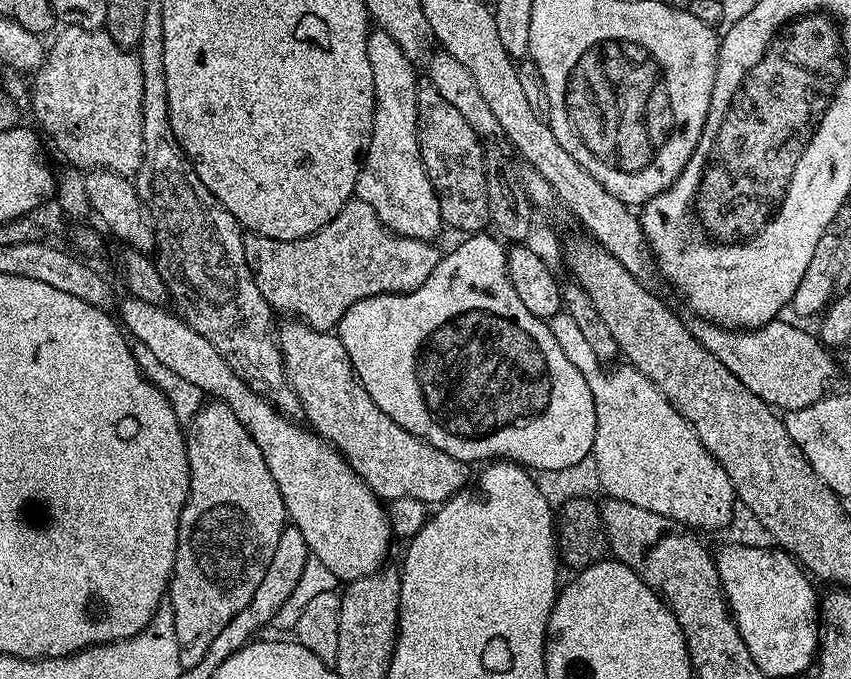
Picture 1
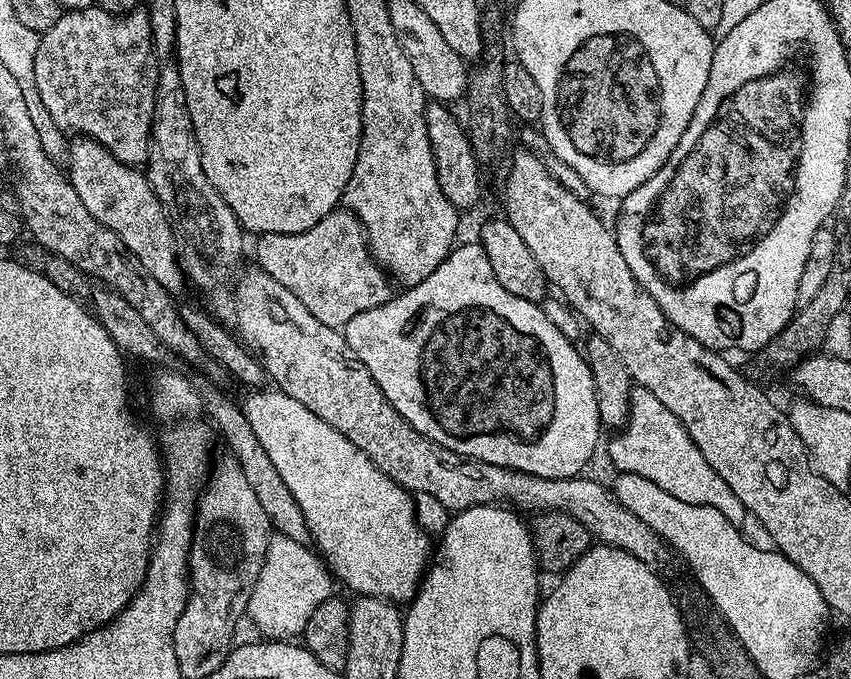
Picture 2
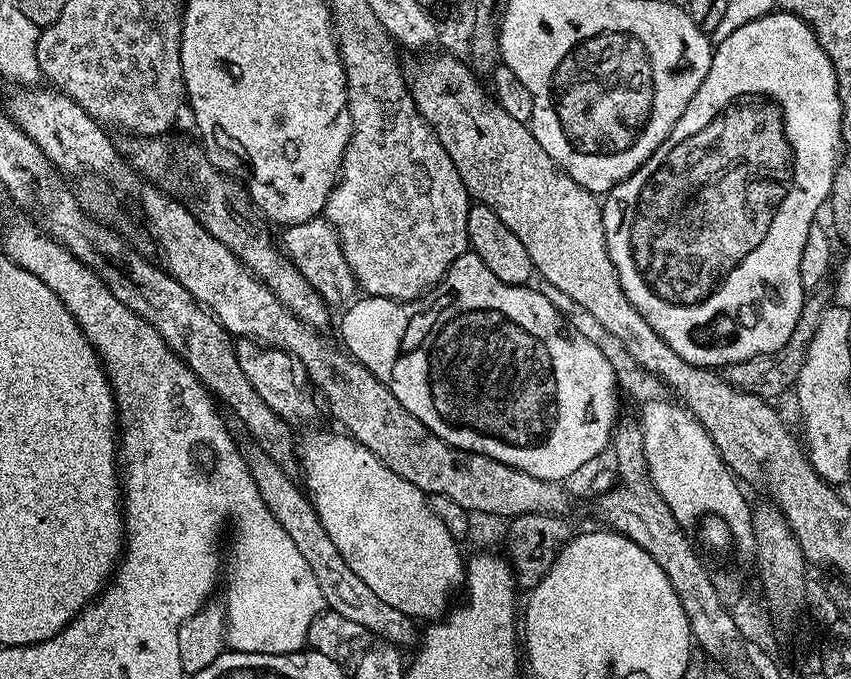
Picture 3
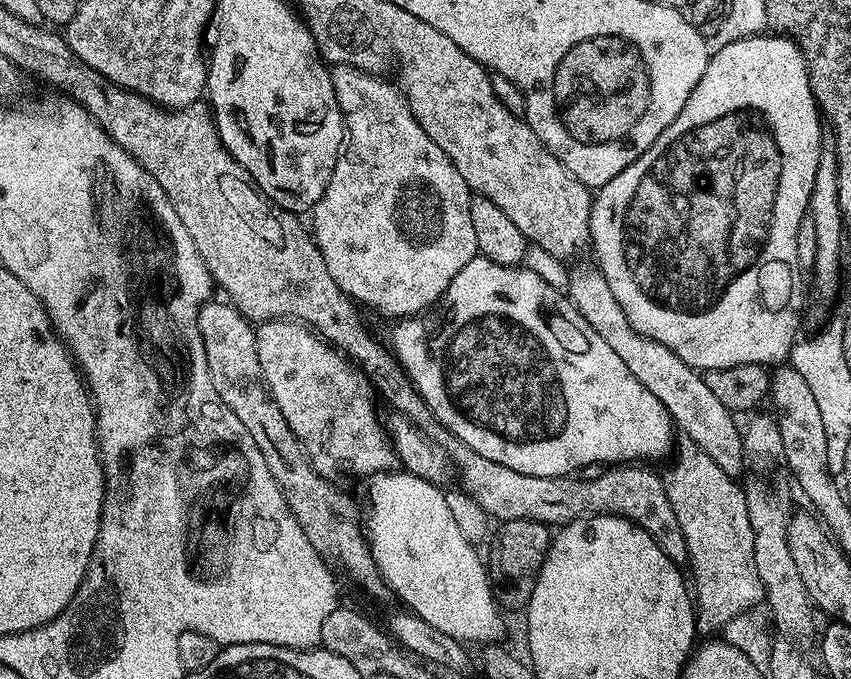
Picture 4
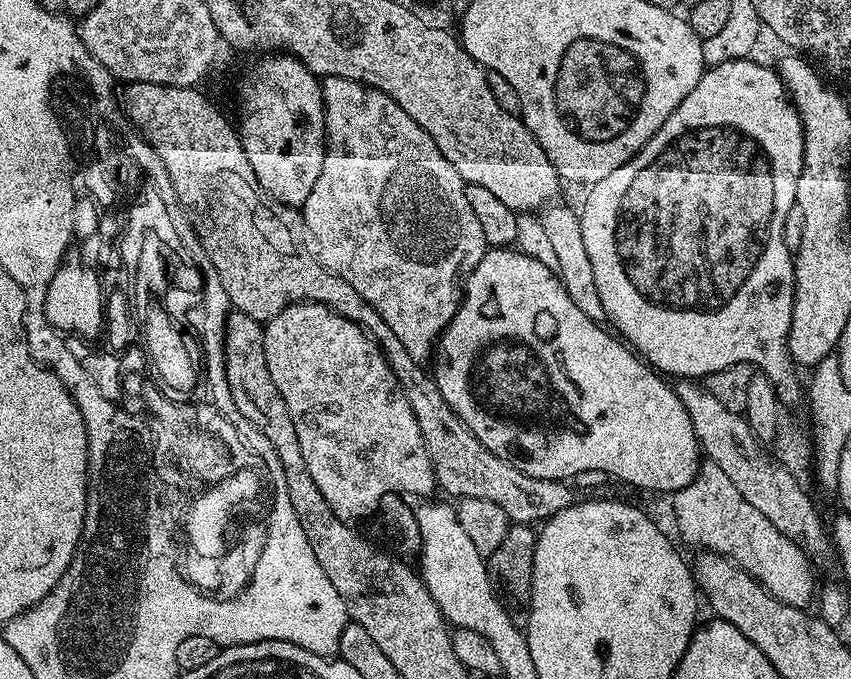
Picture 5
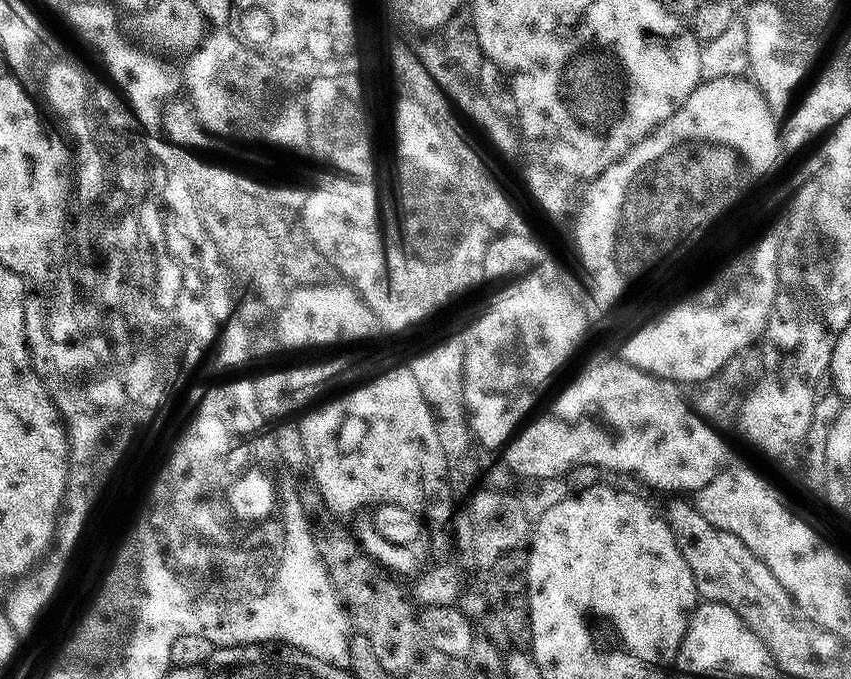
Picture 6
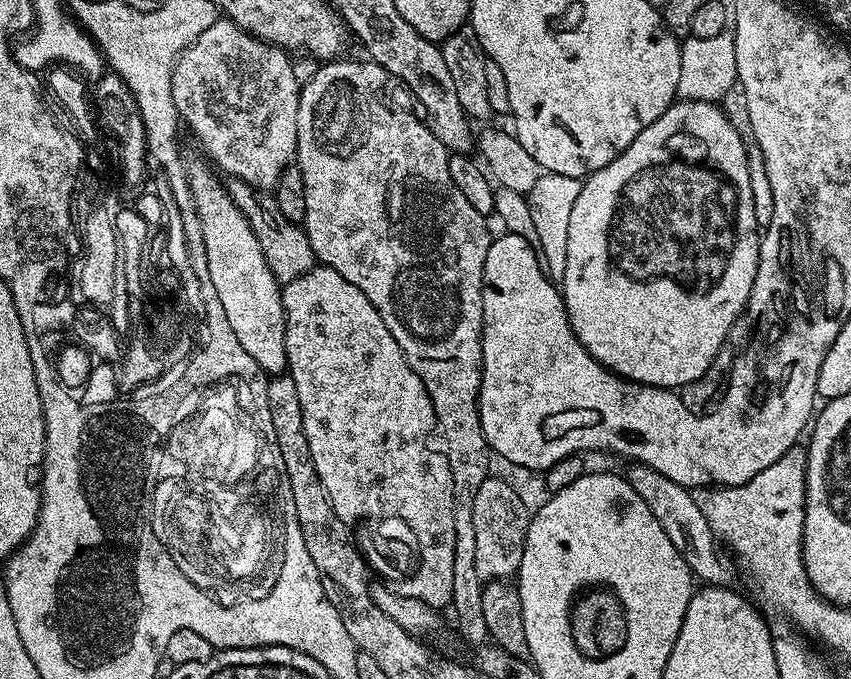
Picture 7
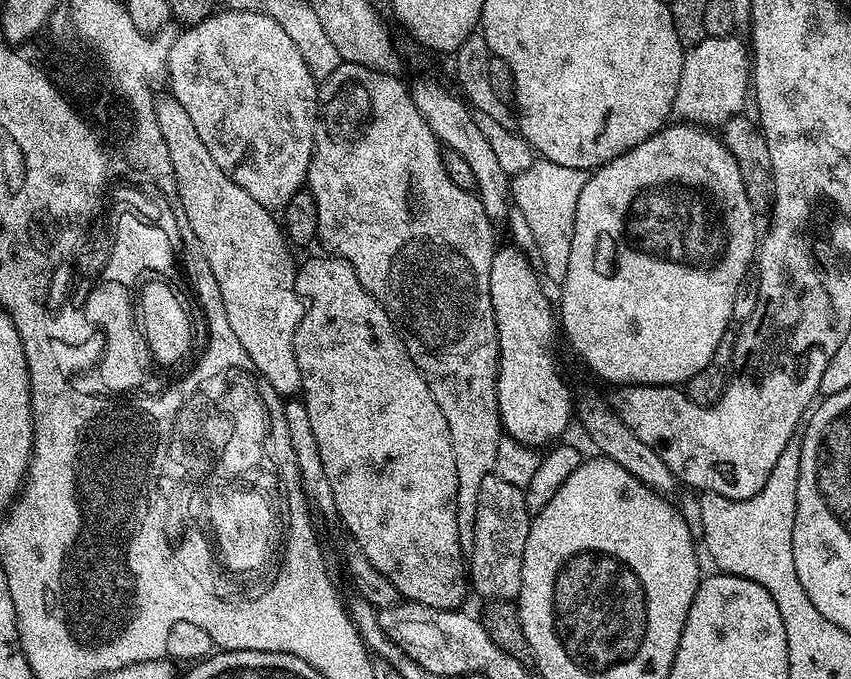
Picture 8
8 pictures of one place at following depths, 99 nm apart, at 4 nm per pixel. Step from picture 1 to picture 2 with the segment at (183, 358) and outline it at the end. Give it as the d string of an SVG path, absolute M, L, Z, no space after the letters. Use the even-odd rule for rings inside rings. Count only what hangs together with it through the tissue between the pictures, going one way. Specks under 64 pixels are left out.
M264 390L249 391L252 393L242 400L244 417L250 422L250 430L254 430L254 438L258 438L262 450L266 450L266 458L270 458L282 482L286 482L286 490L294 496L298 510L302 510L311 543L328 571L360 596L377 596L393 602L411 601L430 563L430 536L418 526L412 496L398 486L398 482L382 474L346 434L338 434L330 422L322 422L322 418L306 410L302 402L279 390L260 391Z

